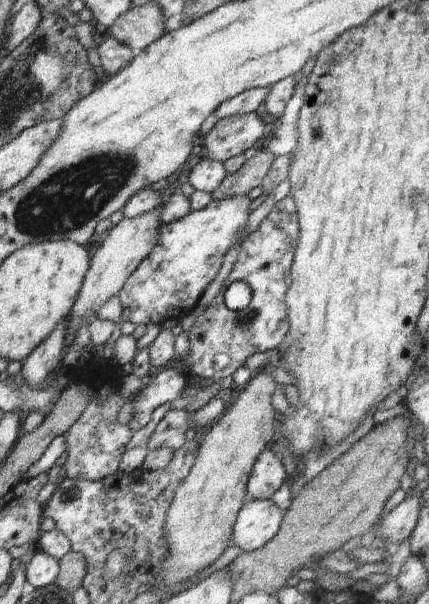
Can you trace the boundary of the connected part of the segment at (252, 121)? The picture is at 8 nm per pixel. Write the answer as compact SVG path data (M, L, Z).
M256 113L234 115L217 120L214 127L203 135L203 143L205 143L202 151L203 156L209 160L224 162L229 158L243 154L251 147L261 146L265 138L267 122L268 120L265 118L259 119Z

